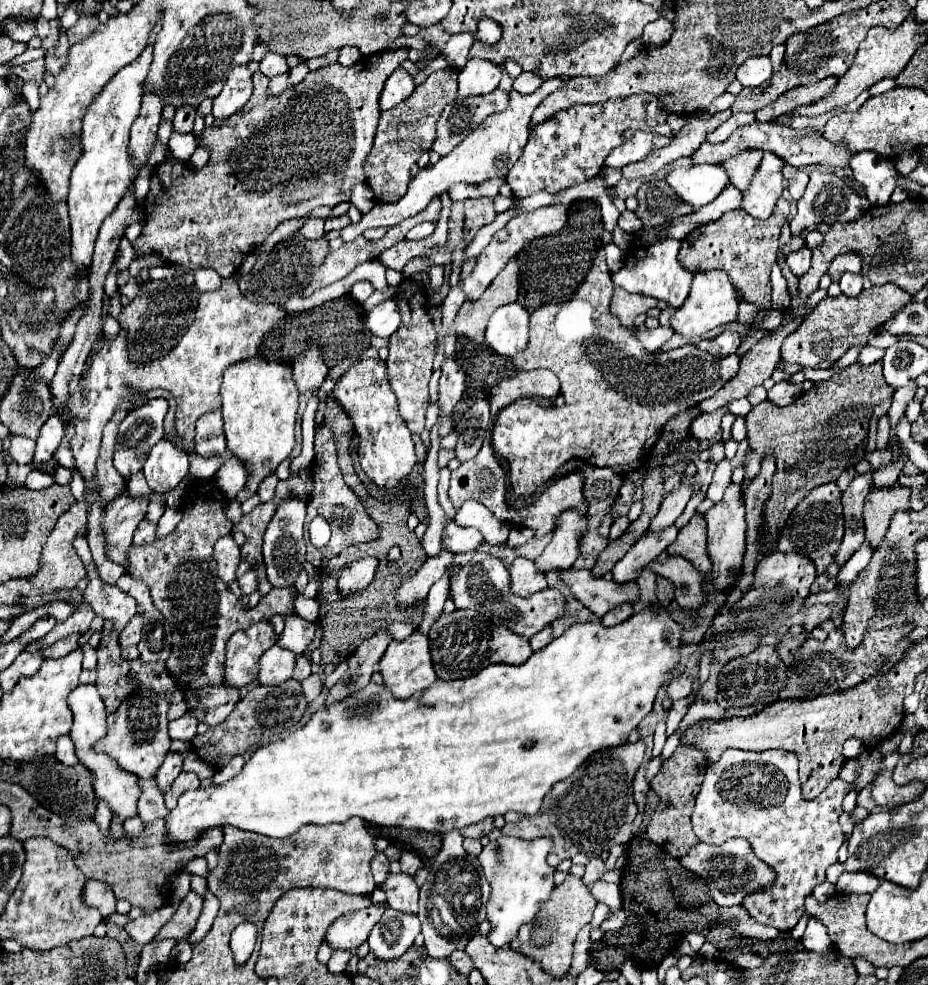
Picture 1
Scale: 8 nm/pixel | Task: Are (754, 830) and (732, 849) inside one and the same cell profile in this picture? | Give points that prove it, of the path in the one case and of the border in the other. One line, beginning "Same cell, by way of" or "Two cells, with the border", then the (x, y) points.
Two cells, with the border (700, 842), (710, 845), (721, 845), (733, 838), (744, 838), (748, 840), (752, 851), (768, 867), (772, 868)

